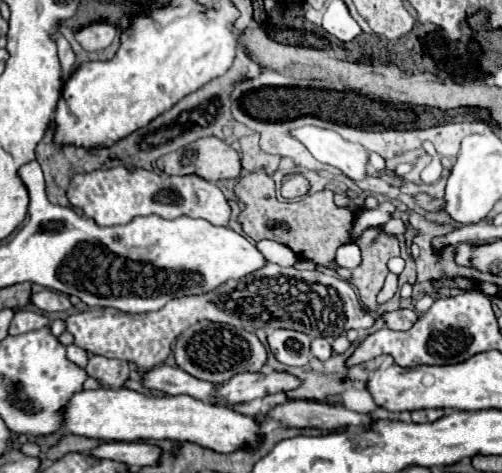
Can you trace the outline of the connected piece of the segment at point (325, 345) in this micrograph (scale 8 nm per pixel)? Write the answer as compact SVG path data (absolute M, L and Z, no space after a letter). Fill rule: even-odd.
M313 338L311 342L311 352L319 358L319 360L327 360L333 350L331 350L331 342L327 338Z

